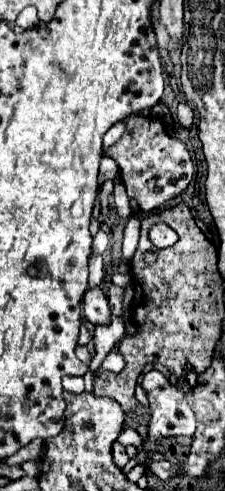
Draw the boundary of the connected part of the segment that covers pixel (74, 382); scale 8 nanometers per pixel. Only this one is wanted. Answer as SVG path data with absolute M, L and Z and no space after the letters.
M65 376L63 380L63 388L69 392L83 392L85 384L83 384L83 376Z

